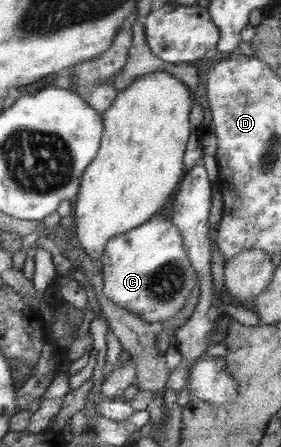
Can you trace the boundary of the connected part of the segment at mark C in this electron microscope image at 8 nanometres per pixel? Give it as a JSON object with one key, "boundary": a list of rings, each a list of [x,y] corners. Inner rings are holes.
{"boundary":[[[157,211],[144,224],[113,238],[105,245],[100,257],[102,296],[149,324],[177,314],[198,283],[179,231],[171,221],[171,211]]]}

